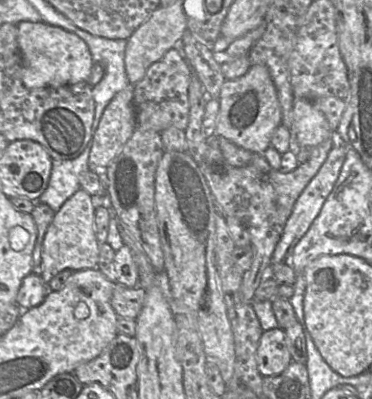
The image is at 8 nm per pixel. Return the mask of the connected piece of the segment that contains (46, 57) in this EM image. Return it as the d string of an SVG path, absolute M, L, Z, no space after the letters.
M20 22L16 28L23 61L22 81L27 88L62 87L88 82L94 60L81 38L45 22Z

